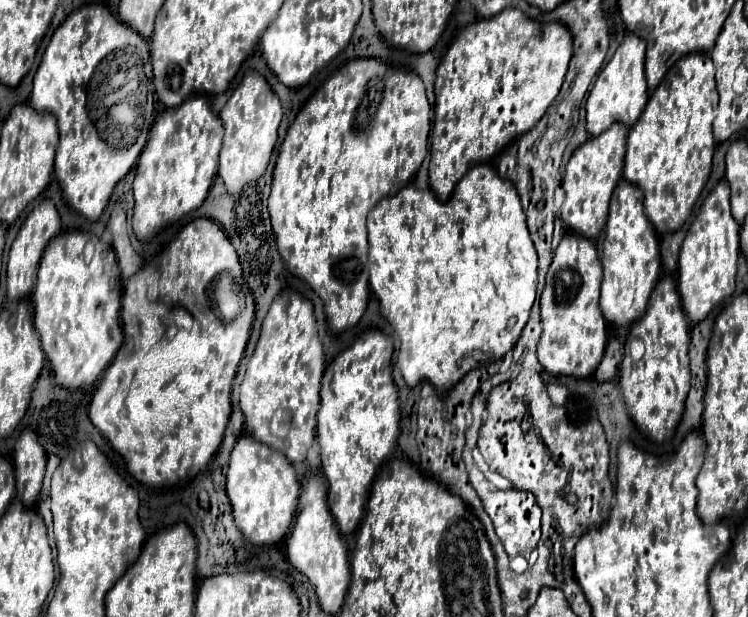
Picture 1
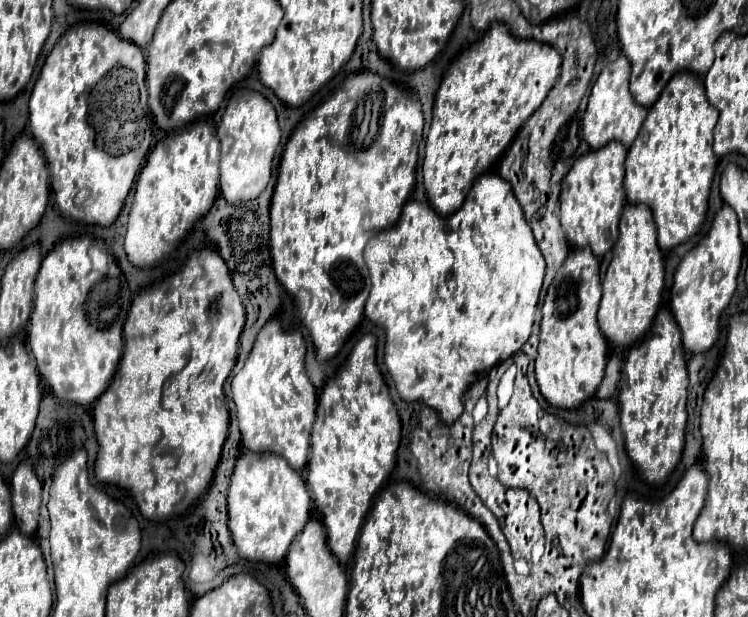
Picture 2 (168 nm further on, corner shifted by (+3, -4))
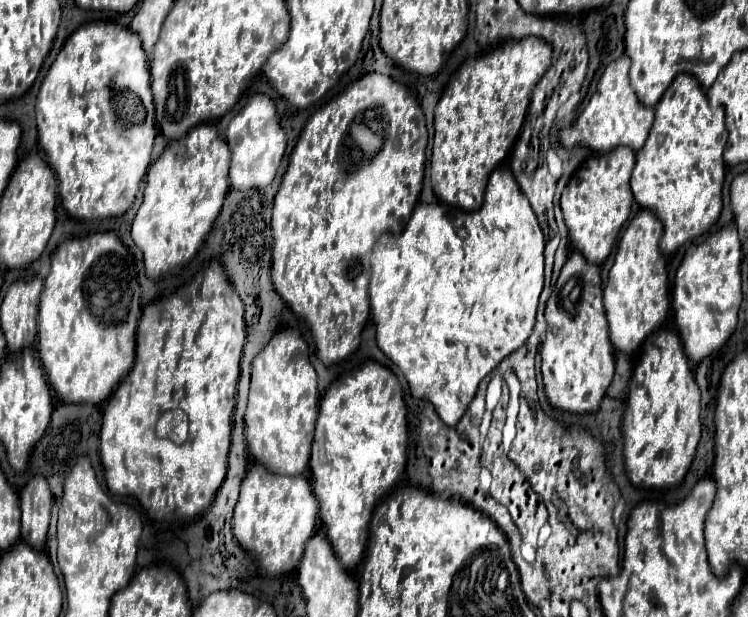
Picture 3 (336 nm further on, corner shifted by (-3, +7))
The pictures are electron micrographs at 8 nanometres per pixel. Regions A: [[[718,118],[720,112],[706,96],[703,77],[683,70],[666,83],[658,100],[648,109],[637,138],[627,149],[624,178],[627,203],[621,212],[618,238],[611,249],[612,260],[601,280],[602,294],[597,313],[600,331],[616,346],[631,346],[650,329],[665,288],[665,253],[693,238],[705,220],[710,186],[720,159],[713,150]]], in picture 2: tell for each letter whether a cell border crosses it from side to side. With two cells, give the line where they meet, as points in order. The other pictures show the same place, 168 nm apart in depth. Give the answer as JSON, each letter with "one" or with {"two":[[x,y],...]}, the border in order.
{"A":{"two":[[627,203],[643,203],[650,210],[655,225],[657,245],[665,252]]}}

